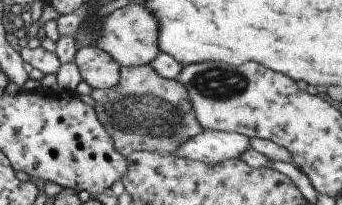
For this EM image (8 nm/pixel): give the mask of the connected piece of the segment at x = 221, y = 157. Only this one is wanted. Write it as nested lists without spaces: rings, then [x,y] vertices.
[[[203,130],[170,154],[186,161],[217,164],[237,159],[249,147],[249,138],[242,134]]]

